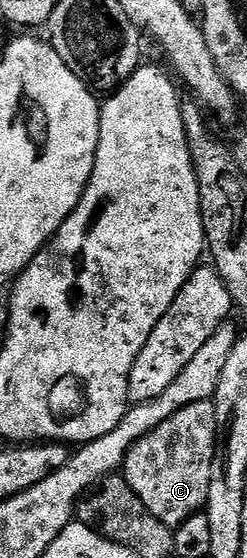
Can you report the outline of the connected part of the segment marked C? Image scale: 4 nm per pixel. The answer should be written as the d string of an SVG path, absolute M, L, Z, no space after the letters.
M213 401L191 403L187 407L175 411L175 415L171 415L171 419L159 423L159 427L155 427L155 431L143 435L134 443L129 454L125 456L123 476L131 487L131 491L135 491L135 495L139 495L143 507L147 507L147 511L151 511L151 515L155 515L155 519L159 519L159 523L174 530L187 519L191 519L191 515L204 510L207 503L207 491L211 491L213 460L217 457L218 448L219 426L216 404Z

